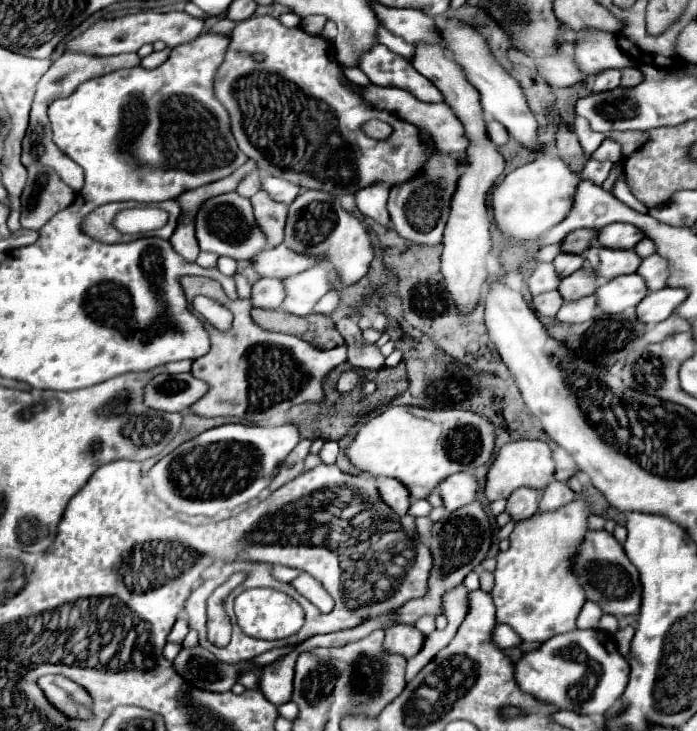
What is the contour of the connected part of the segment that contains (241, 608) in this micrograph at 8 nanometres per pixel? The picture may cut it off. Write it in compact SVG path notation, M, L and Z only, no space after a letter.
M255 587L255 589L247 589L241 595L237 595L235 615L237 615L237 623L243 629L243 633L255 639L269 639L269 641L283 639L283 637L297 633L303 627L303 617L305 617L301 605L295 599L291 599L287 593L281 593L269 587Z

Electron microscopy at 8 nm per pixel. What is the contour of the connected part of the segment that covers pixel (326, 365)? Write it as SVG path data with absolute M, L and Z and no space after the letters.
M185 276L181 279L187 300L191 303L193 297L197 295L221 299L221 304L229 311L233 311L233 325L229 331L217 331L213 325L201 319L207 331L211 333L211 351L205 357L193 361L191 373L197 379L203 379L209 385L209 391L203 399L199 399L191 407L195 415L201 417L229 415L229 417L241 417L249 423L261 423L277 413L287 413L293 405L323 401L325 399L321 387L323 379L331 369L335 369L345 361L349 361L357 369L369 369L369 371L375 371L385 363L381 349L375 343L363 341L363 331L351 317L339 319L335 323L347 347L341 345L333 349L317 349L295 335L273 333L257 327L257 323L253 323L251 319L253 305L249 299L230 300L218 282L203 278L207 277Z

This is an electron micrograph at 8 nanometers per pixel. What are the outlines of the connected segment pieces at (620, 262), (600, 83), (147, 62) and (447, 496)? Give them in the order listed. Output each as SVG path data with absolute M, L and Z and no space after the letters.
M593 245L585 253L591 269L603 277L603 279L615 279L619 275L635 273L641 265L641 257L635 255L635 251L619 251L619 249L607 249Z
M605 69L595 75L593 79L593 91L611 91L619 87L621 83L621 71L619 69Z
M165 47L163 51L153 51L151 55L147 55L147 57L143 57L143 59L141 59L141 65L143 65L145 69L155 69L155 67L159 67L161 63L165 63L165 61L167 61L169 53L171 53L171 49L169 49L169 47Z
M455 473L437 487L447 511L457 511L459 507L473 503L477 497L477 489L479 481L473 473Z

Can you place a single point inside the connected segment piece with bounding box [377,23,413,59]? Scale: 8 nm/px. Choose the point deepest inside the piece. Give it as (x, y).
(391, 41)

